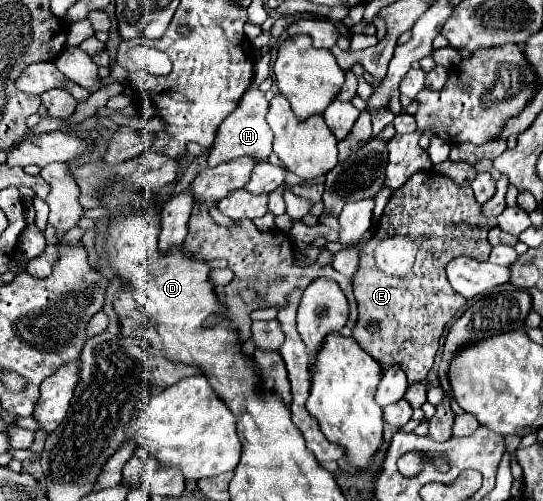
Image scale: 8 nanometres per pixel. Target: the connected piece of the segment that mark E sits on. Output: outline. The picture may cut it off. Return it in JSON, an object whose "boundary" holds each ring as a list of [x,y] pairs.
{"boundary":[[[417,171],[399,189],[395,189],[389,203],[385,205],[373,239],[359,251],[359,267],[353,277],[353,293],[359,305],[359,319],[353,329],[353,339],[361,345],[361,349],[365,349],[377,363],[381,363],[383,369],[391,365],[401,367],[409,383],[425,379],[433,367],[433,359],[439,349],[439,337],[445,325],[453,319],[459,307],[467,303],[463,295],[447,285],[445,265],[457,255],[487,259],[491,253],[487,231],[495,225],[497,219],[485,217],[481,213],[481,205],[475,201],[471,189],[453,183],[445,175],[433,171]]]}

